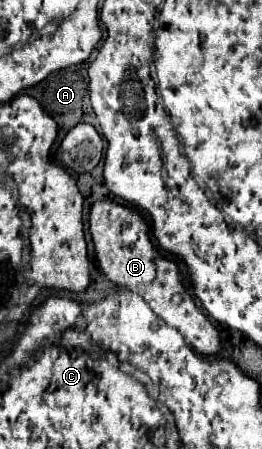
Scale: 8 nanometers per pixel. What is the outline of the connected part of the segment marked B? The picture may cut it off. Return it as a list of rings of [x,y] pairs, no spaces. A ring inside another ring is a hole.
[[[101,200],[93,204],[89,222],[91,222],[89,230],[97,252],[97,262],[105,272],[105,276],[111,282],[115,282],[119,288],[127,288],[143,296],[143,300],[151,306],[151,310],[167,324],[177,328],[199,354],[205,354],[205,356],[217,354],[221,348],[217,328],[195,306],[187,286],[183,284],[177,264],[171,258],[163,258],[155,250],[151,242],[151,228],[143,212],[137,208],[117,204],[113,200]],[[175,296],[179,296],[181,300],[175,302],[173,300]]]

